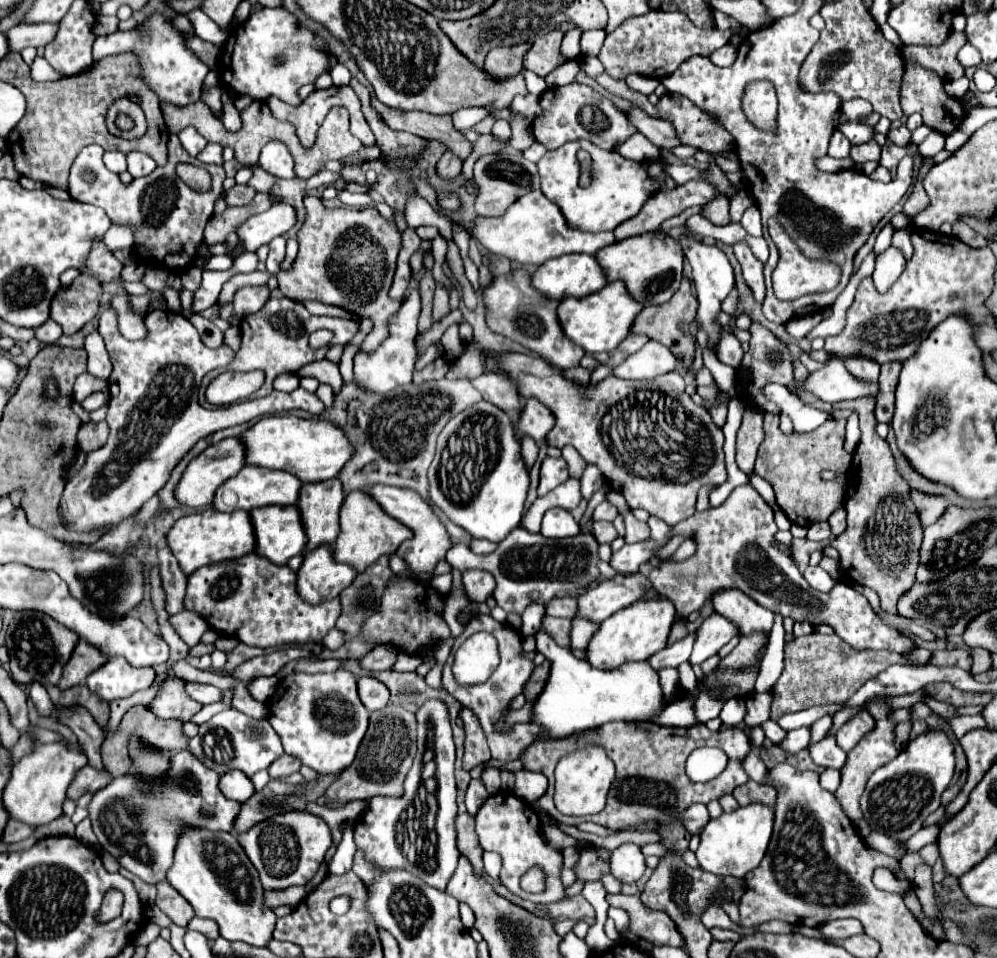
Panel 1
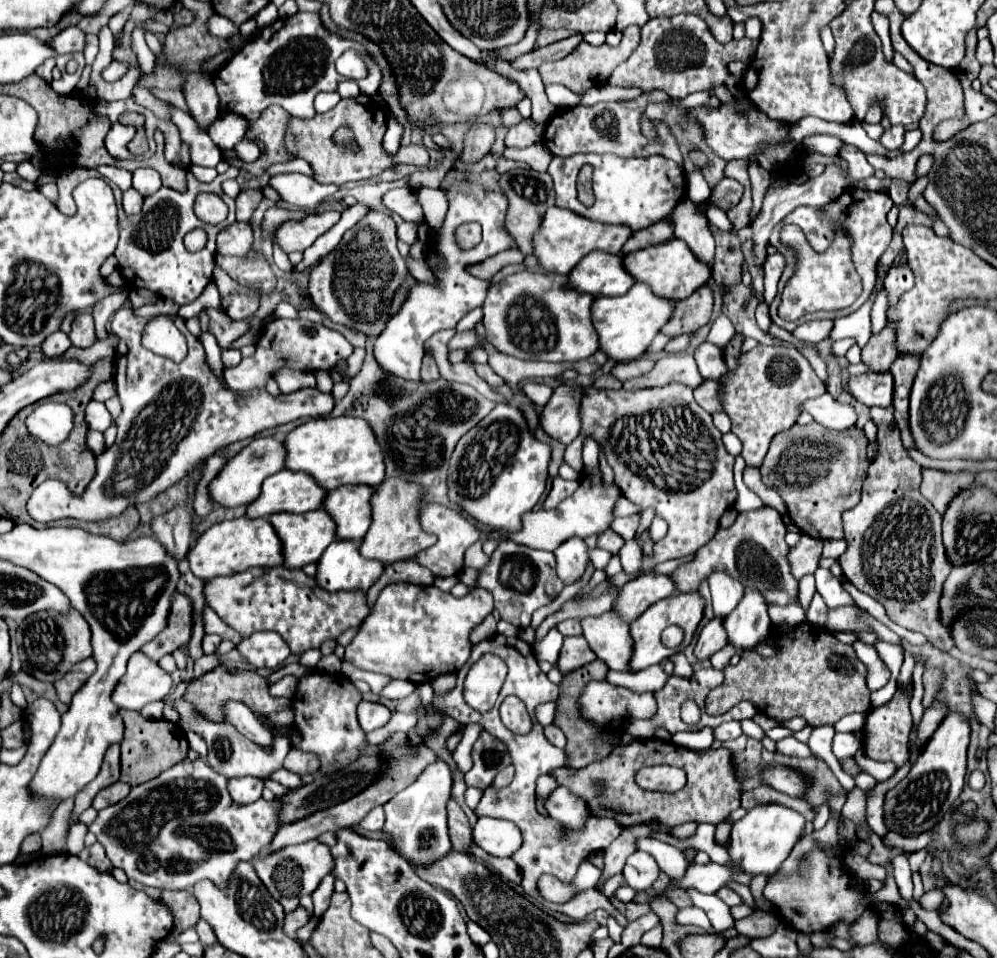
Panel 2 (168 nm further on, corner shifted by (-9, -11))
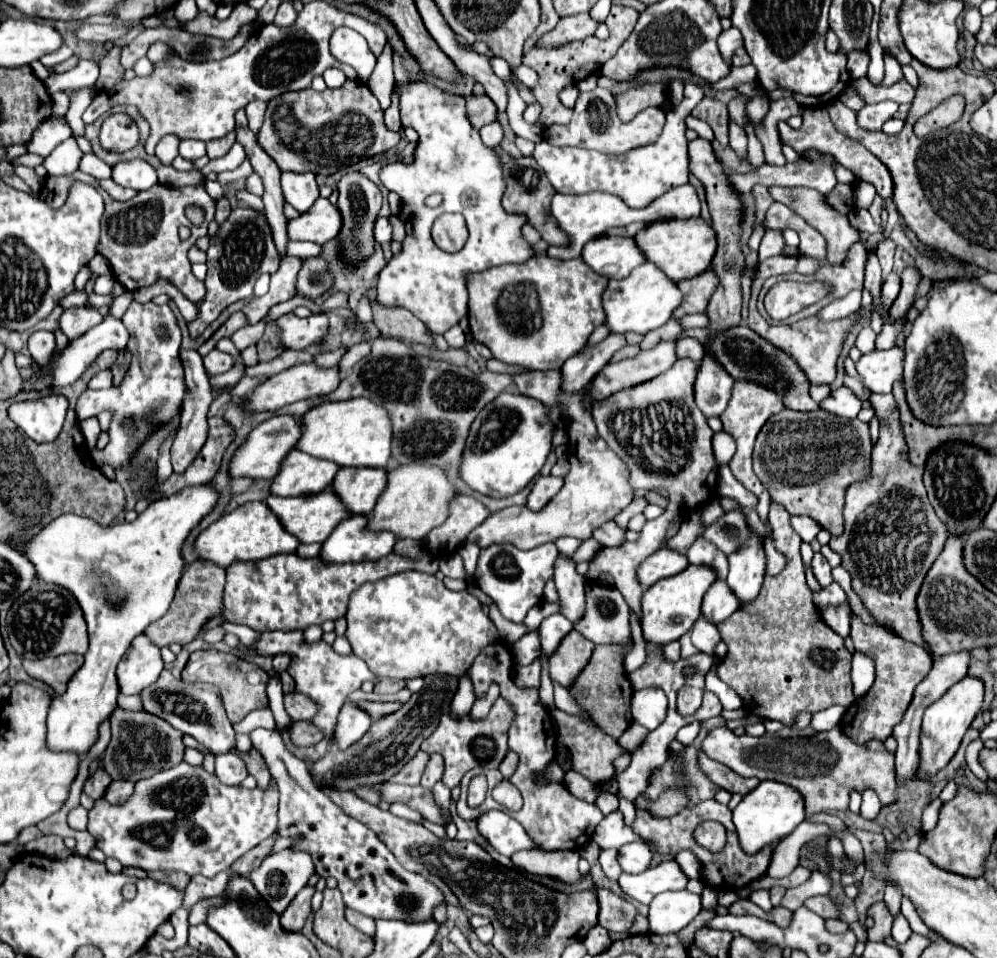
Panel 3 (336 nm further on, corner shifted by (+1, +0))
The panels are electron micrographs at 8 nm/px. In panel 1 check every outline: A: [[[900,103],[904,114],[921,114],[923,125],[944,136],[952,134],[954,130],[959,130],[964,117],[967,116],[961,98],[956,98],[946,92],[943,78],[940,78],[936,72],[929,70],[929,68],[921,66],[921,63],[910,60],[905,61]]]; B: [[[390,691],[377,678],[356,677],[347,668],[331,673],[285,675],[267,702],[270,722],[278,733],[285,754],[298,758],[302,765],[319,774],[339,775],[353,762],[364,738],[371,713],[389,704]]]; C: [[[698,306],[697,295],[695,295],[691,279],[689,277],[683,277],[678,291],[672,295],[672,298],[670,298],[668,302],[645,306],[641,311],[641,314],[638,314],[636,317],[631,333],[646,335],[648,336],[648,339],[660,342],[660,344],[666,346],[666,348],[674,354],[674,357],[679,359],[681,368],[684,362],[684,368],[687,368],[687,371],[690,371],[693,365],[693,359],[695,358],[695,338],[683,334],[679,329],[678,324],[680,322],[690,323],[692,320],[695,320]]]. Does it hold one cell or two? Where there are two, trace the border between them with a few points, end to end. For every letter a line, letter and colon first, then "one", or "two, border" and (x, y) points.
A: one
B: two, border (357, 677), (357, 696), (370, 713)
C: one

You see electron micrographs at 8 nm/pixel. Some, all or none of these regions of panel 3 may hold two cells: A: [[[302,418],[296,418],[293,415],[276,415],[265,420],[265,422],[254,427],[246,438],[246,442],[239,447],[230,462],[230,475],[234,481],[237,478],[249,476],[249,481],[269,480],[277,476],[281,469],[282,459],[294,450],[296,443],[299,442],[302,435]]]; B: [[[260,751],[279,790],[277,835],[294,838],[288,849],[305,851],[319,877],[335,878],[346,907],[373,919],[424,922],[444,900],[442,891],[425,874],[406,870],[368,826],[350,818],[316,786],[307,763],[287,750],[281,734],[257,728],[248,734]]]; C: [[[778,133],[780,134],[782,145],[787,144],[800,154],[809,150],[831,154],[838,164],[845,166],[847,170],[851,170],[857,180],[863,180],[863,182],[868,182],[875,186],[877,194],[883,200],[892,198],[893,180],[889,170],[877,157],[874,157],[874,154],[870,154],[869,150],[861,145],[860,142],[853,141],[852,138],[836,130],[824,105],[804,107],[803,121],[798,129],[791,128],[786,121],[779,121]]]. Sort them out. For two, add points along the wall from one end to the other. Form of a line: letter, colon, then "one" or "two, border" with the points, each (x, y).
A: one
B: one
C: one

